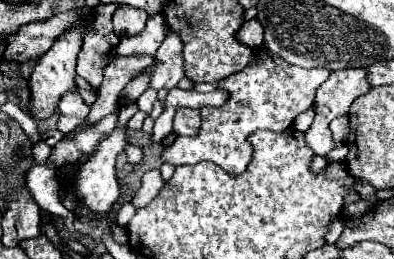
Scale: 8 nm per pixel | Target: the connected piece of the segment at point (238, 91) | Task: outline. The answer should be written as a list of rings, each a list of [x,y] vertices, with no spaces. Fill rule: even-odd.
[[[264,47],[258,49],[260,59],[244,67],[242,71],[226,77],[218,83],[220,89],[230,93],[230,99],[222,107],[202,107],[202,131],[196,137],[178,137],[168,149],[162,151],[162,161],[174,167],[178,165],[196,165],[200,161],[212,161],[222,167],[230,175],[240,175],[246,171],[252,159],[252,145],[248,137],[260,129],[284,131],[294,123],[294,117],[314,103],[316,89],[328,79],[330,71],[318,69],[302,69],[288,65],[286,61],[270,55]]]

